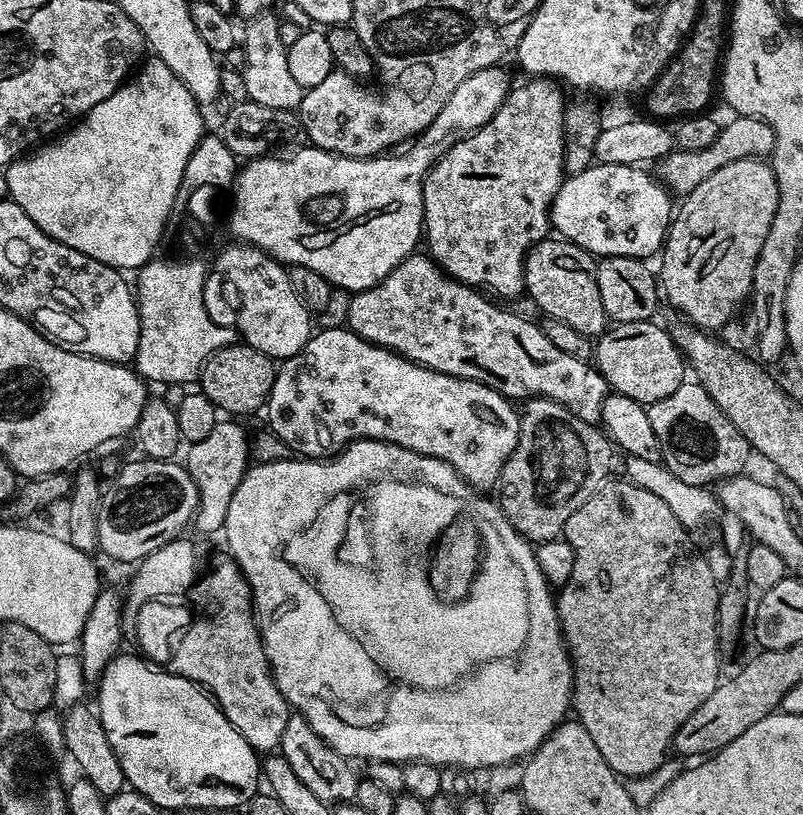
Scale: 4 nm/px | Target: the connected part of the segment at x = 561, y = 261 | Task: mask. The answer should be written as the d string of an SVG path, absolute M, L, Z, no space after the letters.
M563 238L540 240L524 258L524 292L545 312L543 315L547 319L566 322L566 326L574 326L574 330L589 338L599 337L600 333L609 327L610 321L602 306L602 294L598 294L596 265L594 257L577 244L571 244Z

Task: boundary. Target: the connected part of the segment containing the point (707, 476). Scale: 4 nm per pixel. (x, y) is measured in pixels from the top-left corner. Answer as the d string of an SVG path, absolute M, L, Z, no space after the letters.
M700 383L680 384L674 394L647 405L647 410L650 426L654 426L654 434L660 443L662 463L674 478L682 478L682 482L691 488L702 488L745 471L744 463L750 457L746 438L736 429L734 422L718 410Z

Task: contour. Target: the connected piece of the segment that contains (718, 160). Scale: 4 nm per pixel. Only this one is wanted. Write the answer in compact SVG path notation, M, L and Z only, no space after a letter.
M733 115L731 119L732 121L728 125L725 123L721 127L720 132L714 138L714 142L710 146L706 146L704 150L674 150L668 156L660 159L658 176L669 193L683 198L691 194L694 186L706 182L706 178L710 178L710 174L714 174L714 170L722 170L722 166L742 158L750 156L764 158L771 153L774 146L774 130L770 130L767 122L758 119L756 115Z

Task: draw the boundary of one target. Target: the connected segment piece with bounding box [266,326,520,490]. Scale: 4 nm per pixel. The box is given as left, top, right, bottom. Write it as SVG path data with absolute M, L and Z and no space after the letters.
M347 326L319 332L309 336L298 354L277 367L266 405L267 427L297 457L323 460L356 440L385 440L446 462L474 489L495 489L499 485L502 466L506 466L520 433L520 416L517 409L512 409L509 397L477 380L463 380L415 364L390 348L363 340Z

